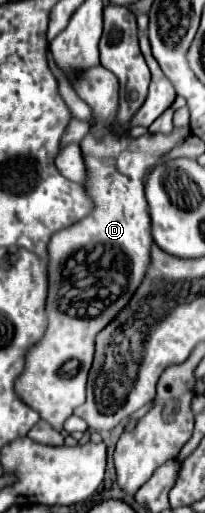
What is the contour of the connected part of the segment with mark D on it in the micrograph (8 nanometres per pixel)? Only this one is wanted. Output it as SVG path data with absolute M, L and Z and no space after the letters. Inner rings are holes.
M103 66L79 70L77 74L67 74L61 68L59 72L65 74L75 94L93 108L97 120L95 128L85 136L85 142L81 142L89 172L85 188L93 198L95 208L93 214L75 226L51 236L47 296L49 326L45 338L41 338L41 342L27 354L25 374L17 380L17 392L27 406L37 410L43 420L61 432L65 420L85 402L97 334L129 306L129 300L145 280L151 264L153 238L143 176L163 154L185 140L187 130L175 130L169 136L145 134L141 138L107 134L117 112L117 78ZM77 298L81 298L81 308L77 308Z

